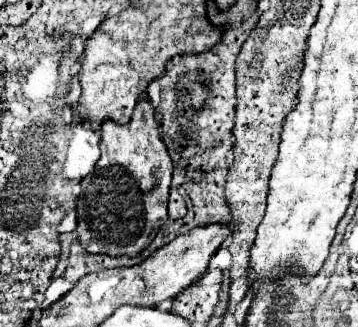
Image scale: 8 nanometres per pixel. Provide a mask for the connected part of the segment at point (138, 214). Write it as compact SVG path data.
M148 100L136 104L128 124L120 126L112 120L102 124L102 156L96 162L94 172L80 182L82 192L76 202L76 232L84 252L134 258L150 246L156 232L166 222L172 160L158 128Z

